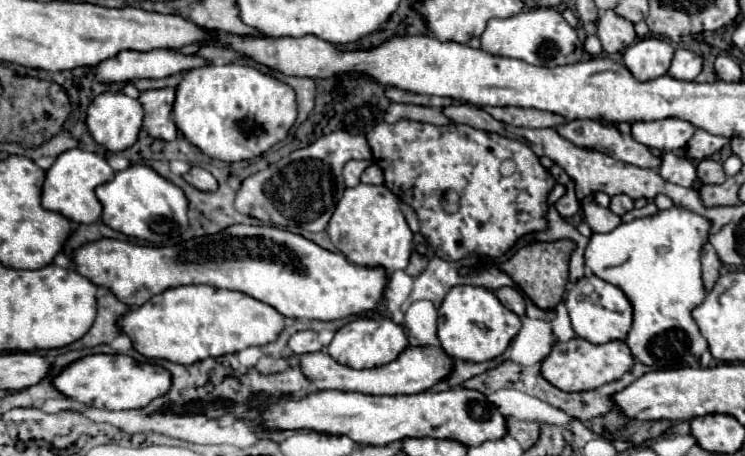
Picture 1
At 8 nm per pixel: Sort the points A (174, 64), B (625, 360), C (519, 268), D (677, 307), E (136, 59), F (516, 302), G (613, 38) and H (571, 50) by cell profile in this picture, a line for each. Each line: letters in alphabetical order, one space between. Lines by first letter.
A E
B
C
D
F
G
H

